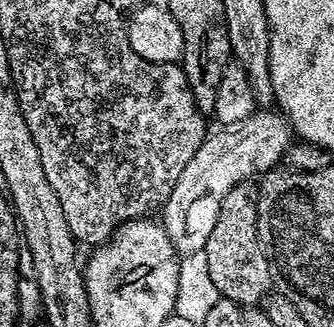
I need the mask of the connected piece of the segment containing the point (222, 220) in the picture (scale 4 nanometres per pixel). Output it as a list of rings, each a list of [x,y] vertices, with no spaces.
[[[246,181],[237,183],[235,189],[231,189],[231,193],[223,197],[219,221],[215,221],[215,229],[211,229],[211,237],[207,237],[204,250],[207,269],[211,272],[211,281],[215,281],[215,289],[219,289],[223,299],[240,303],[242,308],[260,304],[273,287],[271,269],[261,247],[257,228],[259,213],[257,193],[258,184]]]

